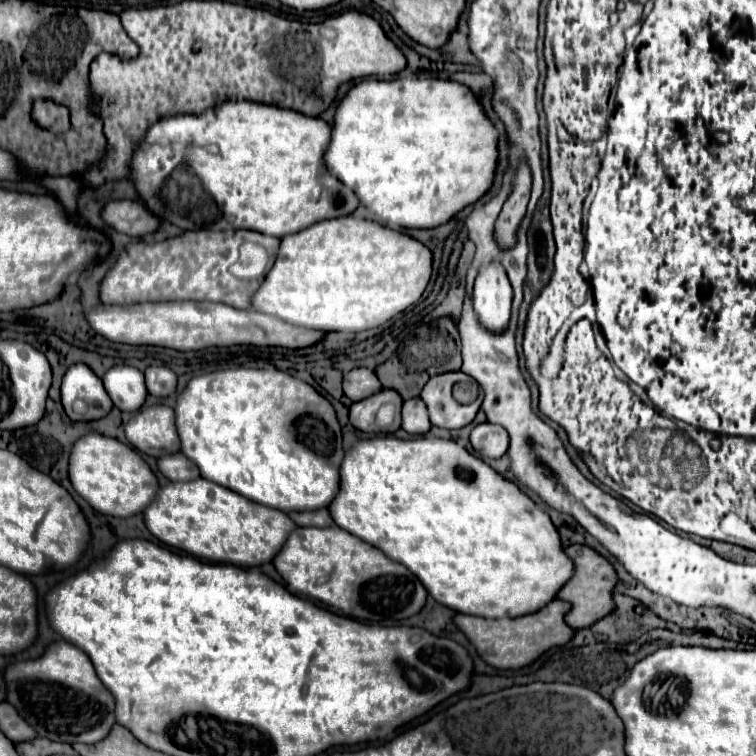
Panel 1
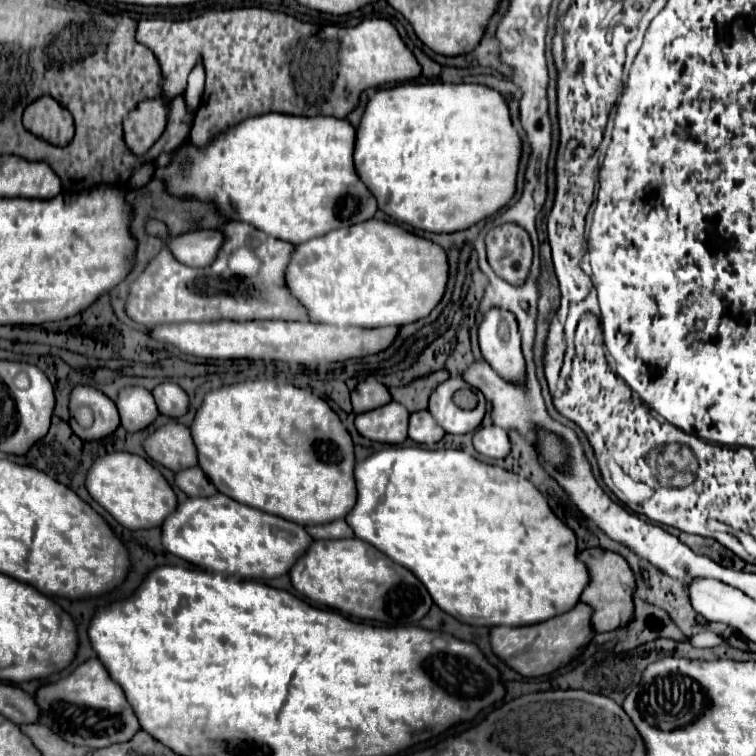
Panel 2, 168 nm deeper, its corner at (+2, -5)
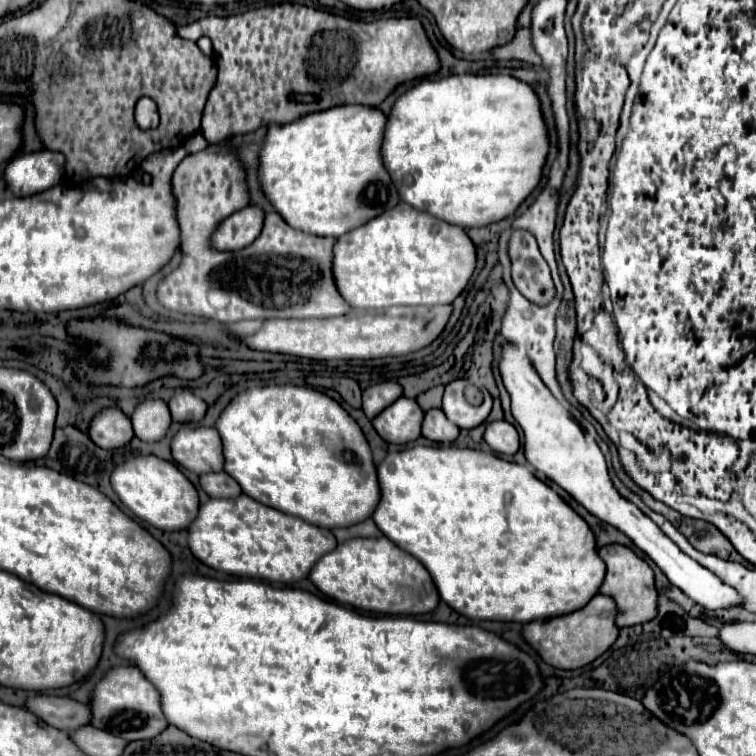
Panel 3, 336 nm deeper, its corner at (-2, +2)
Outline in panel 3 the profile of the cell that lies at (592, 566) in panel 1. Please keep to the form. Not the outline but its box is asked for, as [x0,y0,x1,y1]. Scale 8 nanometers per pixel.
[600,545,658,627]

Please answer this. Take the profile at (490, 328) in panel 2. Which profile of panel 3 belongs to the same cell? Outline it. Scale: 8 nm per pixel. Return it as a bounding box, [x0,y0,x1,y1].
[500,343,740,609]

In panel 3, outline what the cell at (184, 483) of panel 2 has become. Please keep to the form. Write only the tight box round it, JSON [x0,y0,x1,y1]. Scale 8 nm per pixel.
[200,473,242,497]

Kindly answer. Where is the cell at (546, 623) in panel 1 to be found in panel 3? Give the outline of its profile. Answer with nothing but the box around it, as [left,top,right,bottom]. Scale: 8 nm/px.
[524,595,620,669]

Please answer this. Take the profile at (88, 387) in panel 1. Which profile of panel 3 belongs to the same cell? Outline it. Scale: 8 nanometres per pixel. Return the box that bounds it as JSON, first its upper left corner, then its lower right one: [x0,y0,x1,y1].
[90,409,132,449]

